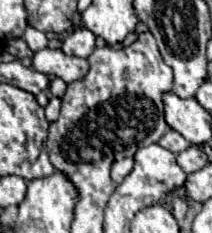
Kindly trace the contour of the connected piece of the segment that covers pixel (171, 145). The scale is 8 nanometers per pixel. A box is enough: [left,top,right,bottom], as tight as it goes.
[158,130,192,154]

